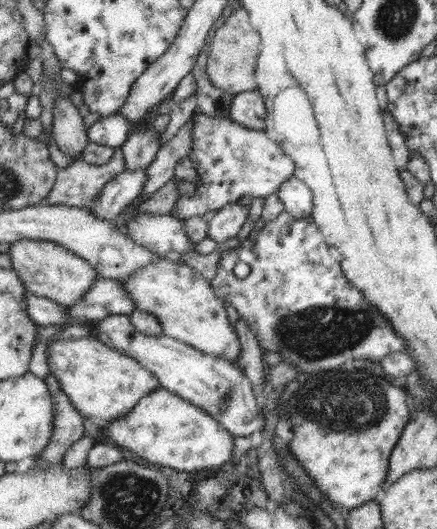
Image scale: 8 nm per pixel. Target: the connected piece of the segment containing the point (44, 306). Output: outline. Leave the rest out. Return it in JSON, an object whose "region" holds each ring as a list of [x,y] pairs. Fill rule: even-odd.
{"region":[[[26,292],[26,303],[30,319],[39,326],[62,326],[68,322],[68,309],[49,298]]]}

